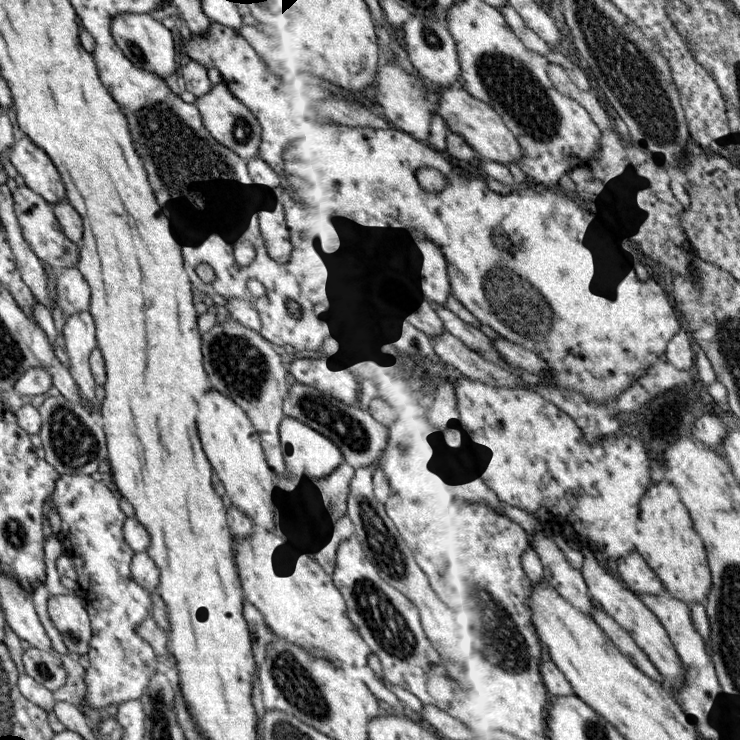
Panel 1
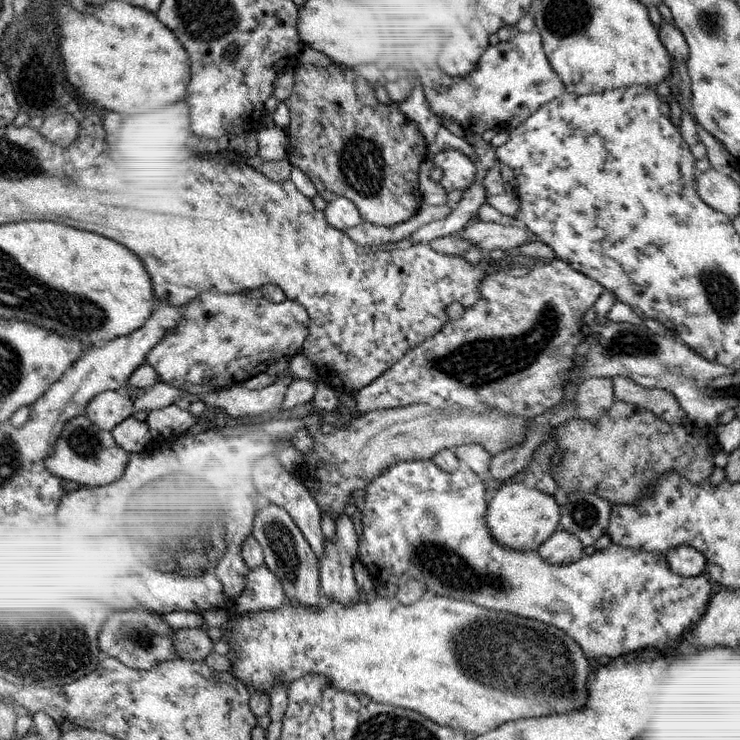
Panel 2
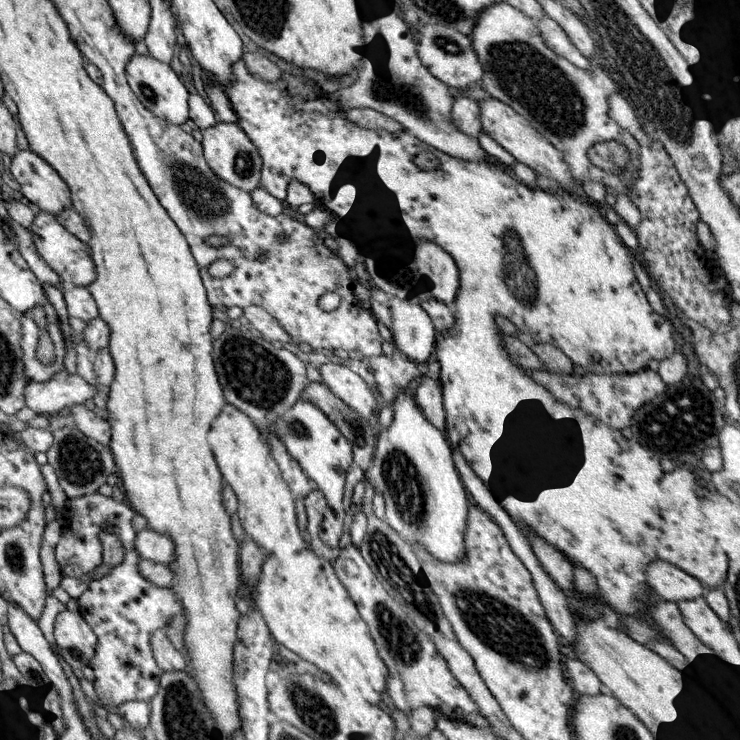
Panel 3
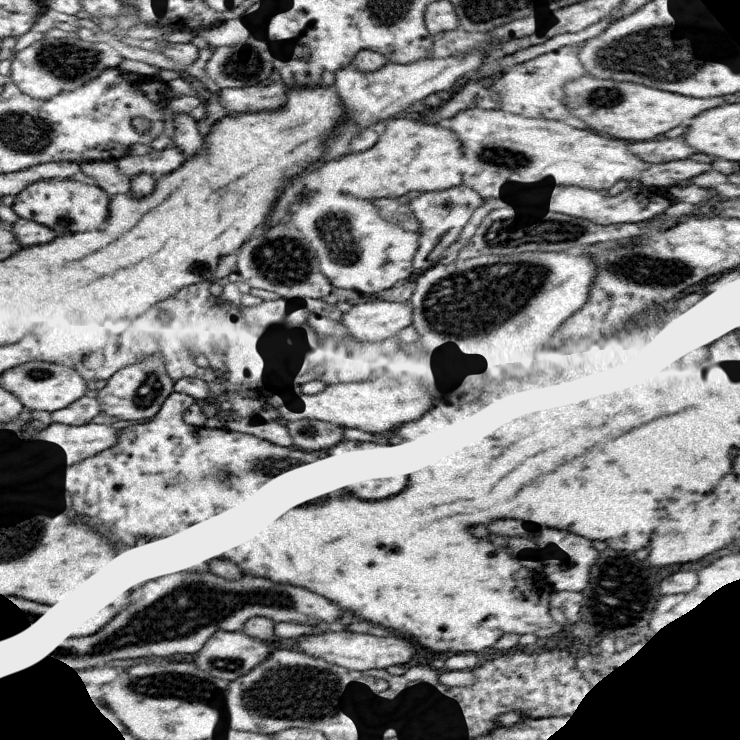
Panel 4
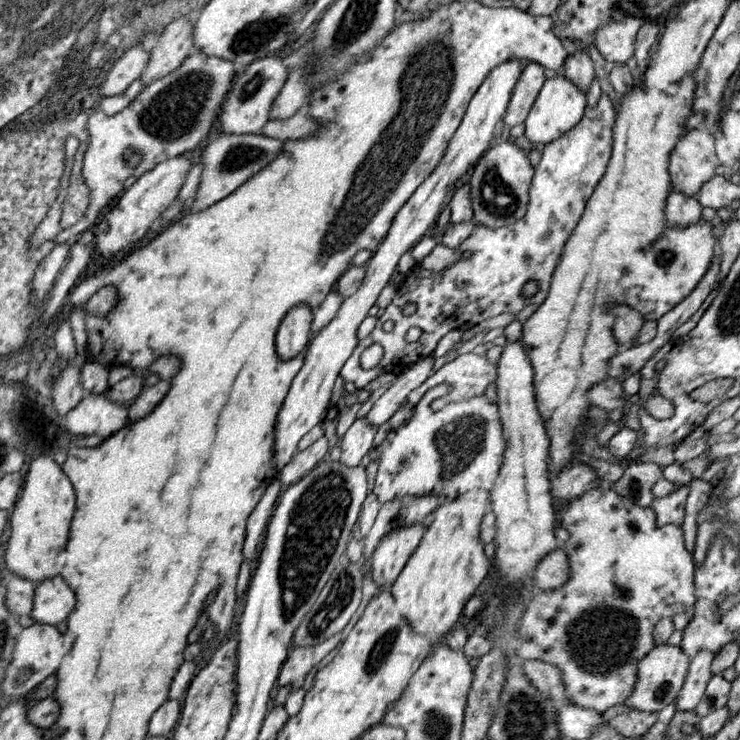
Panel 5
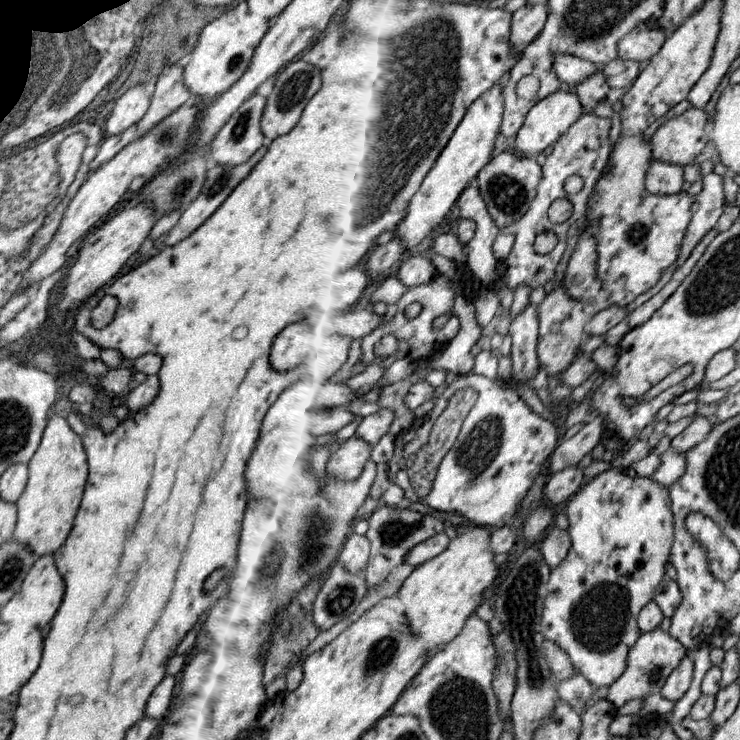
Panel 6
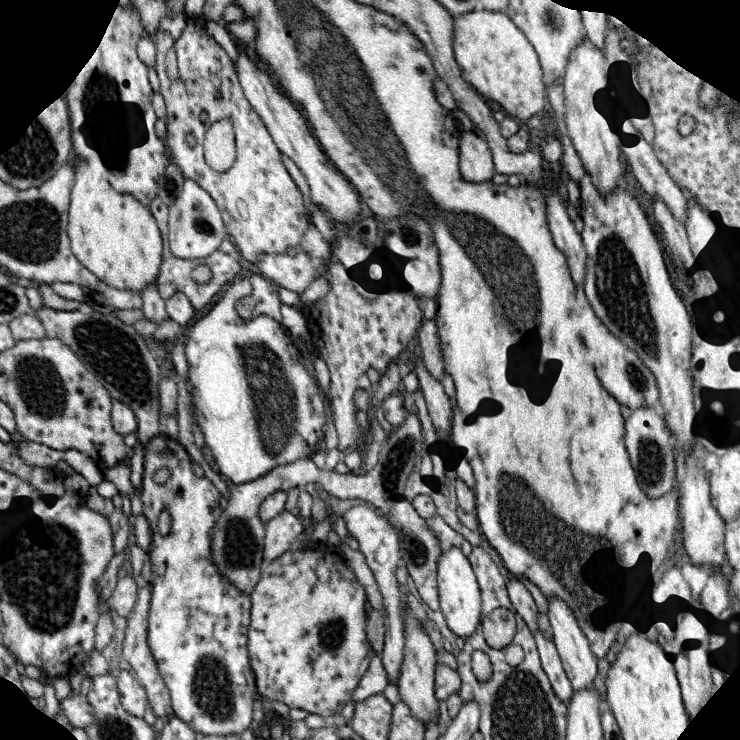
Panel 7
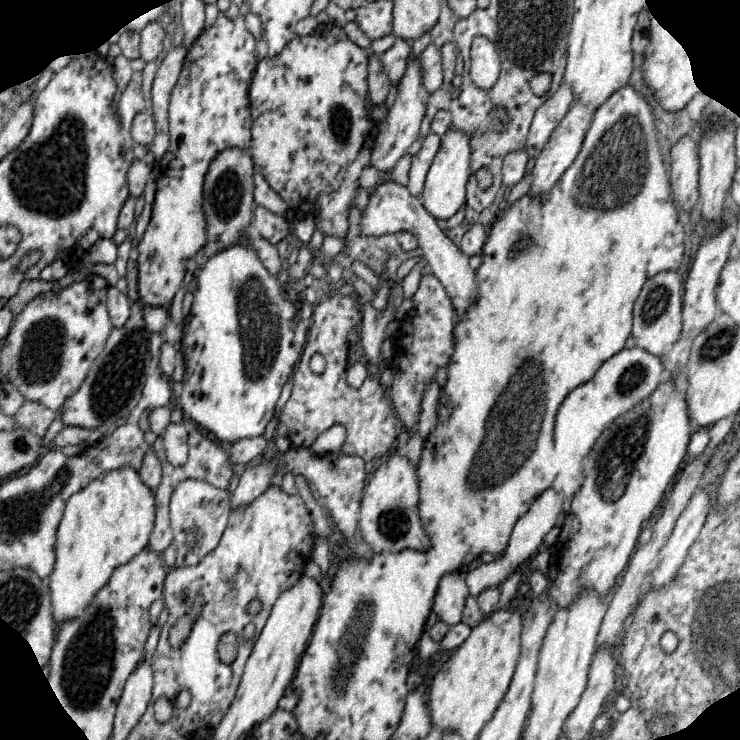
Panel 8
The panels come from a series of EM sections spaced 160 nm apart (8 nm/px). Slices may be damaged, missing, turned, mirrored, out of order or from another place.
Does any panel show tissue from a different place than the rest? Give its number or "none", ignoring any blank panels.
2

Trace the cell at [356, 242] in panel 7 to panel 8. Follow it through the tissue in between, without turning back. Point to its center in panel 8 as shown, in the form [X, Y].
[339, 484]

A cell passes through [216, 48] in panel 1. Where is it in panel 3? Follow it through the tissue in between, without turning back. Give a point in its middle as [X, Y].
[555, 268]

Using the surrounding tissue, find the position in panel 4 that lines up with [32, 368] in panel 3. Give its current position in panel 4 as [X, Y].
[110, 91]

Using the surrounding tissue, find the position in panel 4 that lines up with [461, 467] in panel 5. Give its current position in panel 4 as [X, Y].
[354, 202]

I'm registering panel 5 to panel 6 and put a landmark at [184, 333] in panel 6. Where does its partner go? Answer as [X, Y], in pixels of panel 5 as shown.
[191, 340]

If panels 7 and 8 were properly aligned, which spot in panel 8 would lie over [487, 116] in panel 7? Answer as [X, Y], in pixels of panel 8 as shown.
[463, 632]

